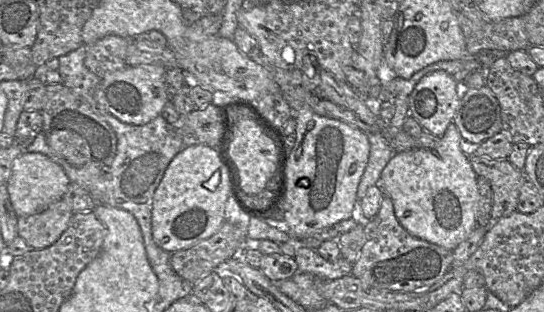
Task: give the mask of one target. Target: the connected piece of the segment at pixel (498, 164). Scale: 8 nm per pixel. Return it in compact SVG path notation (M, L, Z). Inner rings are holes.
M469 155L477 176L486 178L493 192L492 221L509 216L517 209L520 189L528 180L523 170L516 169L507 159L492 159Z

